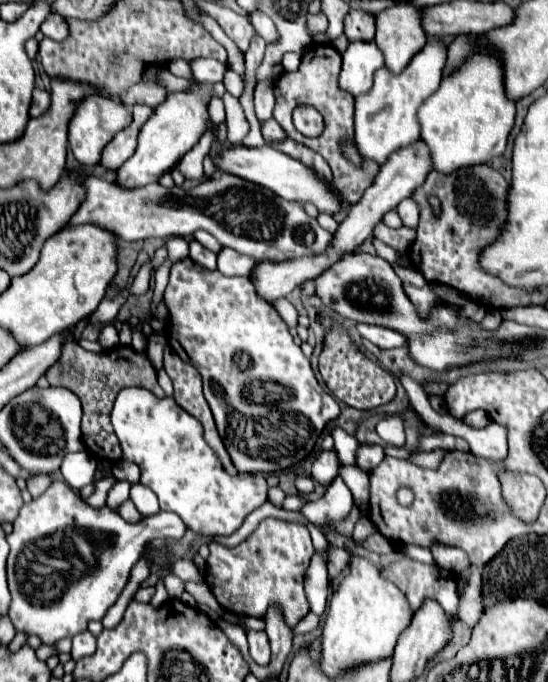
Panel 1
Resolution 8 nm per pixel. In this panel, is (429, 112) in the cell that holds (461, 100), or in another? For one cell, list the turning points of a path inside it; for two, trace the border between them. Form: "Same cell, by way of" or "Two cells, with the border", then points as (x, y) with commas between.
Same cell, by way of (448, 118)

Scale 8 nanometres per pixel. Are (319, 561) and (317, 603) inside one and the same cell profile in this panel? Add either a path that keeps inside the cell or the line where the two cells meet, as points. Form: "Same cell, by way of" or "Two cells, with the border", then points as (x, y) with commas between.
Same cell, by way of (314, 582)

